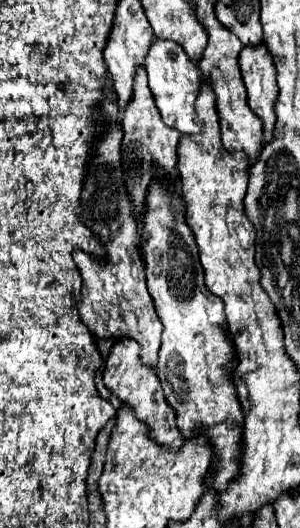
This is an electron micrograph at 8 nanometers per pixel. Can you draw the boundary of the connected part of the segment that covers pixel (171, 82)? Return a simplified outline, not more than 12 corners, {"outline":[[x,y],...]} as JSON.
{"outline":[[154,39],[146,71],[168,127],[200,133],[202,73],[184,49]]}

